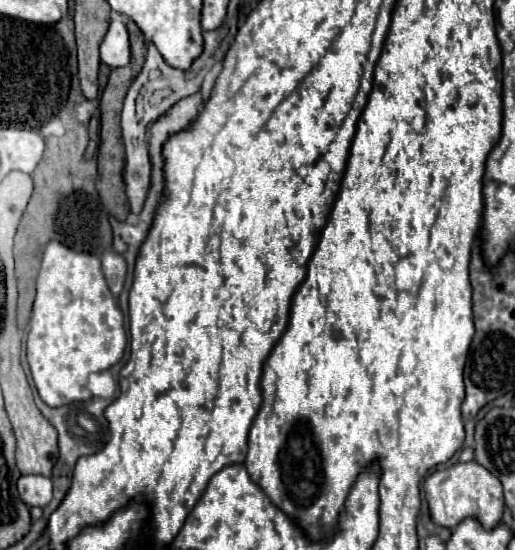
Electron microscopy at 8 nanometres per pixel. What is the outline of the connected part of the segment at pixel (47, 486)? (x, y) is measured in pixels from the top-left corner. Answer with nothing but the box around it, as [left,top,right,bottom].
[18,474,52,508]

